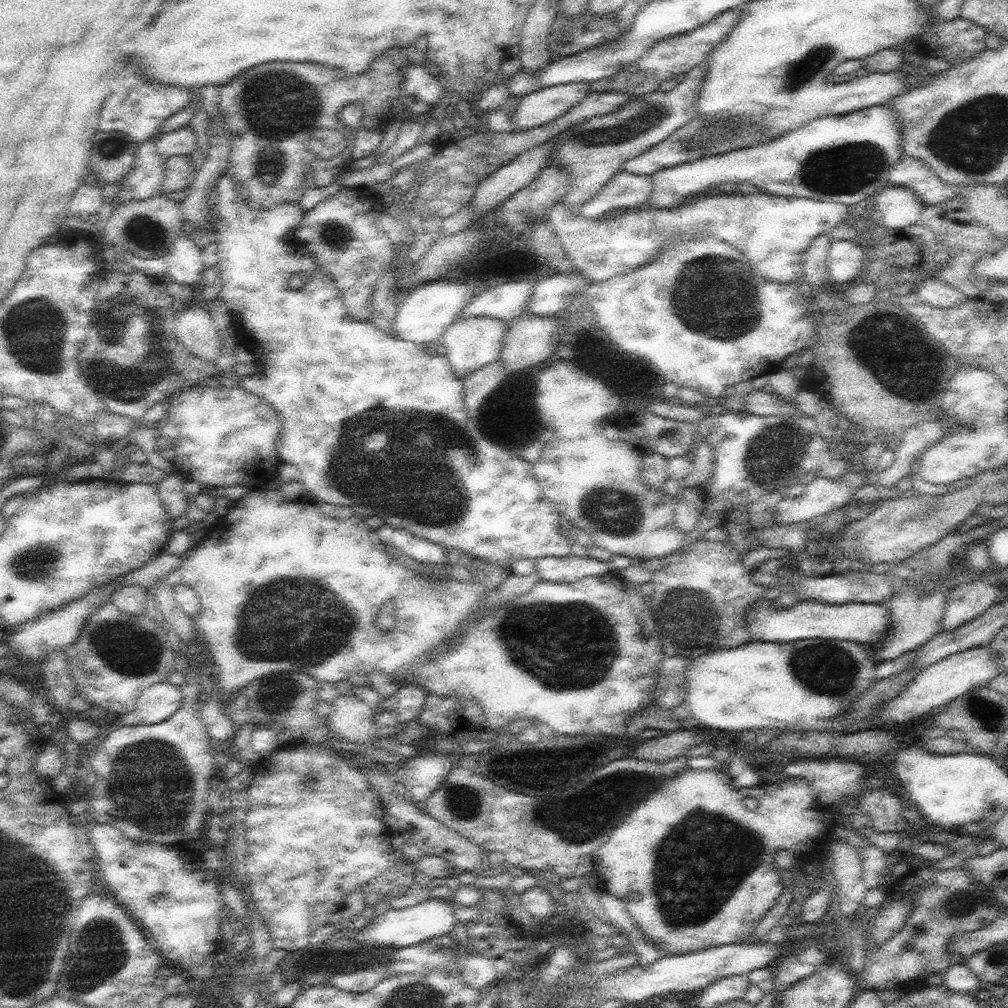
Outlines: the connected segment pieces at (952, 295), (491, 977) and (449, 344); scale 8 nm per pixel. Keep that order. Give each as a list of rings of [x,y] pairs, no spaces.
[[[938,275],[922,282],[915,294],[919,302],[940,308],[960,306],[968,298],[958,288],[946,284]]]
[[[474,951],[462,960],[461,975],[468,986],[480,991],[488,986],[498,985],[495,964],[484,955]]]
[[[489,316],[456,319],[446,330],[441,343],[446,347],[446,358],[456,376],[464,380],[469,374],[495,362],[502,353],[509,324]]]

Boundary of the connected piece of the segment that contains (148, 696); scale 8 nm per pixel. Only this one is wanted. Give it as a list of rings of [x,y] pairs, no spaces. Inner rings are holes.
[[[169,680],[164,682],[153,684],[149,687],[135,702],[135,708],[122,716],[120,724],[132,724],[132,725],[152,725],[164,723],[164,720],[172,717],[172,714],[176,713],[180,707],[182,707],[183,696],[181,692],[181,685],[174,685]]]

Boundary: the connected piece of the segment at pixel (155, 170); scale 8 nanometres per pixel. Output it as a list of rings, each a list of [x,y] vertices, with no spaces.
[[[153,136],[139,145],[136,164],[121,180],[116,202],[148,200],[161,194],[167,160],[157,152],[157,138]]]

